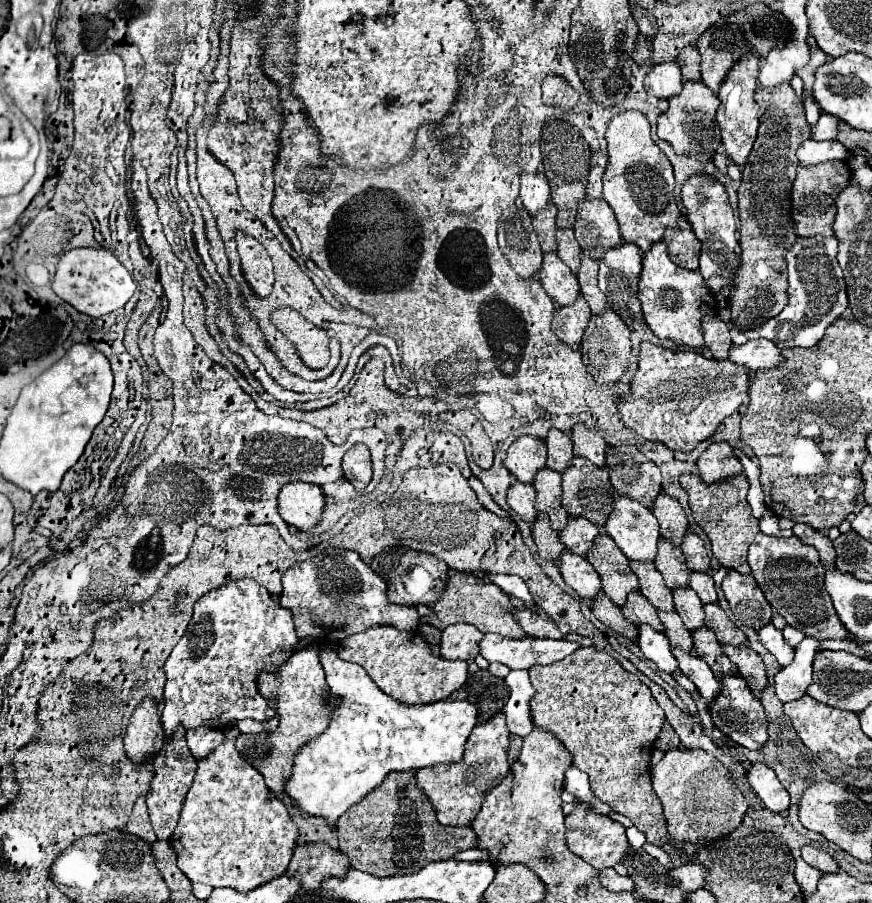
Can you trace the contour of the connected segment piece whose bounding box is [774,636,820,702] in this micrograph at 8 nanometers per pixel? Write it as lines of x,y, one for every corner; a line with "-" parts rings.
806,636
794,648
794,660
774,674
774,690
782,702
792,702
806,694
812,678
812,660
818,652
818,646
820,642
816,638

